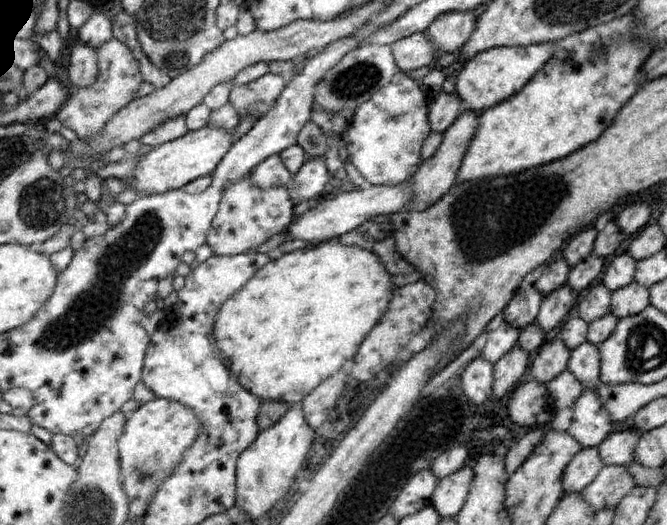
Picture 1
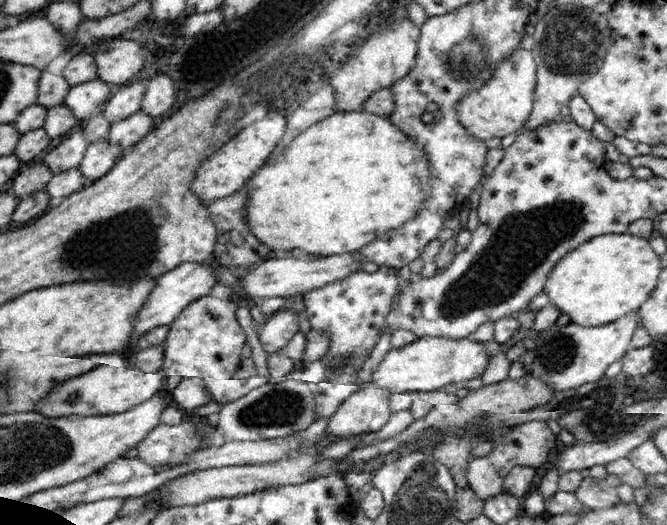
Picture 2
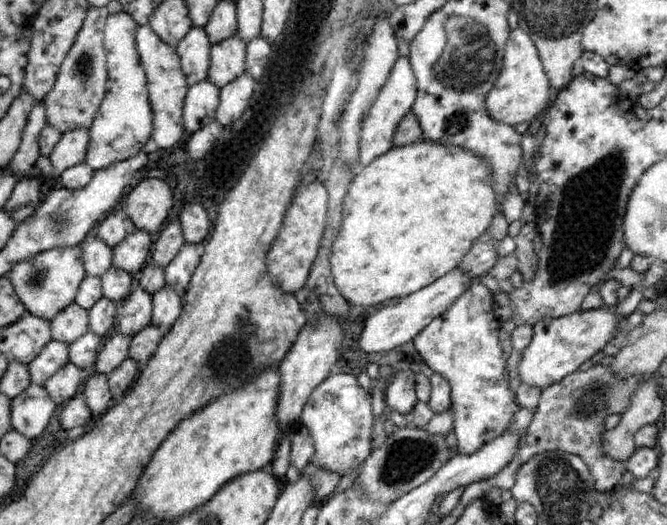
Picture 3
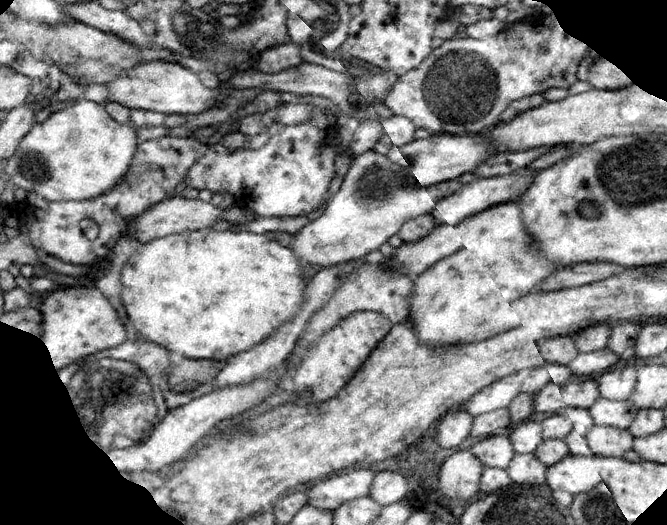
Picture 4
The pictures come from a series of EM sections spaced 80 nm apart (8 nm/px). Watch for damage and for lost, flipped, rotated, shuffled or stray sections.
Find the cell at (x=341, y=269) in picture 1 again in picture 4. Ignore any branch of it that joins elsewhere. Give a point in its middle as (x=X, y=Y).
(x=203, y=294)

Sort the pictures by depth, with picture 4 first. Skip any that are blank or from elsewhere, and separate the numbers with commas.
4, 3, 2, 1

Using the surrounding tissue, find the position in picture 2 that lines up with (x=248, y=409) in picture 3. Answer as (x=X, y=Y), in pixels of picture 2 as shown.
(x=126, y=292)

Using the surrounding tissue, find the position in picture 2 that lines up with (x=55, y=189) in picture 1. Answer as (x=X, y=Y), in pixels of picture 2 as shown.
(x=538, y=366)

